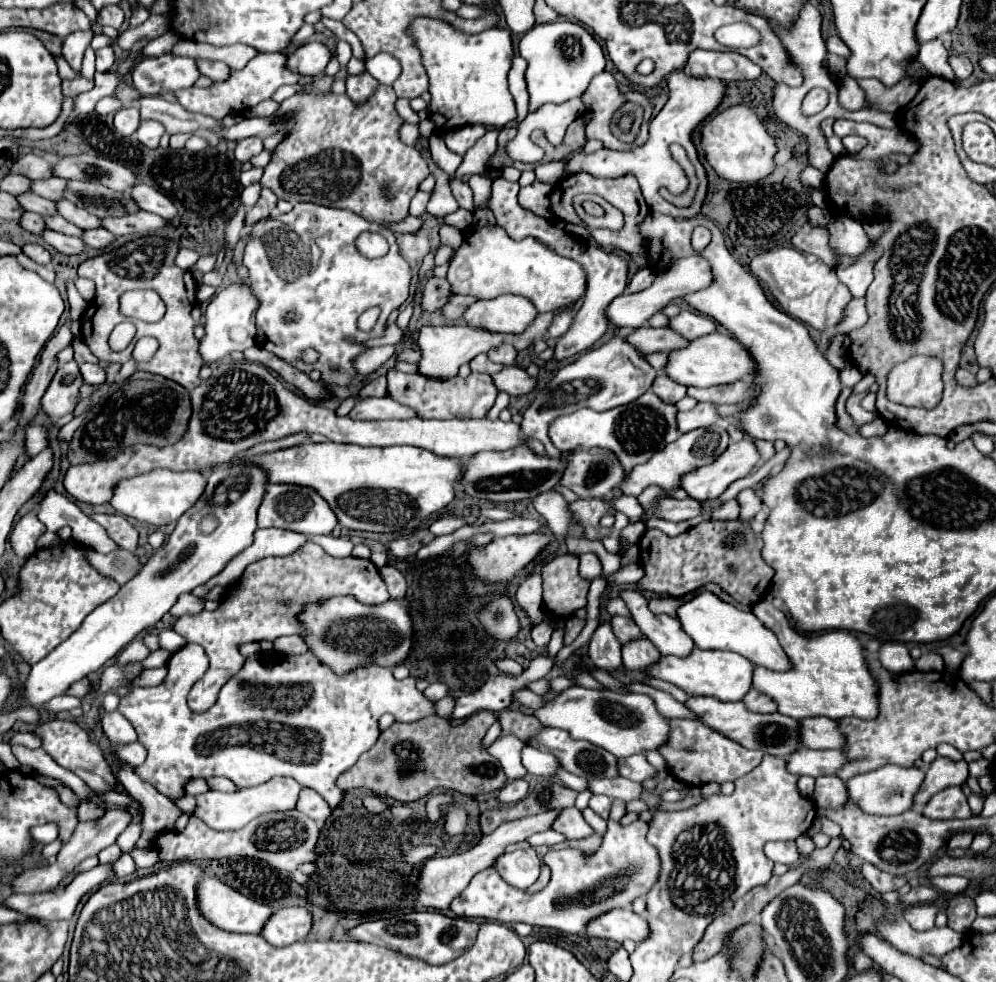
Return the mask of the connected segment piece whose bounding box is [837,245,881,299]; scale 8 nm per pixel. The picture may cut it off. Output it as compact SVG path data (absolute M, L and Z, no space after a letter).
M870 245L866 252L862 253L857 263L853 263L847 269L837 269L837 277L841 283L845 283L851 291L851 295L863 297L867 287L873 281L873 267L877 259L881 257L881 249L876 245Z

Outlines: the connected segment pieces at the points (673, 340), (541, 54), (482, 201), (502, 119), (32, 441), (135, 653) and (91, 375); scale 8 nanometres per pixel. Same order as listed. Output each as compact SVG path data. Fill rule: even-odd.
M637 327L625 337L625 341L629 341L629 345L637 345L637 349L641 349L641 353L653 353L653 351L669 353L673 349L687 345L687 339L683 339L669 327L661 327L661 329Z
M553 21L553 23L535 25L521 37L519 53L529 63L527 73L525 73L527 89L529 89L529 97L531 97L529 111L535 111L543 103L565 103L573 97L581 97L585 93L585 89L589 87L591 79L595 75L603 73L603 69L605 69L603 47L583 25L573 23L573 21ZM567 37L575 37L580 42L581 59L565 61L565 57L561 57L559 46Z
M471 175L471 179L469 179L469 187L473 189L475 209L477 209L477 207L487 207L487 203L489 203L491 181L485 179L485 177L481 177L481 175Z
M415 17L407 35L413 37L421 51L423 67L429 75L429 119L437 131L449 131L451 125L463 127L481 123L485 127L505 127L517 123L515 101L507 89L507 71L513 61L511 33L495 27L479 35L461 33L447 21L433 17Z
M30 425L26 430L25 447L29 458L34 457L48 446L49 434L42 426Z
M133 639L117 657L115 657L115 665L121 665L121 667L125 667L125 665L131 665L131 663L141 663L141 661L145 661L147 657L149 657L149 647L141 641L141 639Z
M83 363L79 365L83 381L89 385L101 385L105 381L105 371L101 369L101 365L91 365L91 363Z

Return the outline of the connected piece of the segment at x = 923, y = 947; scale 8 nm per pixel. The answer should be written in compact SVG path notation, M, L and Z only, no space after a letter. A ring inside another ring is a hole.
M899 917L899 921L893 919L877 919L875 929L879 935L883 935L885 941L889 941L893 947L897 947L901 953L921 957L923 953L941 957L947 951L961 945L963 935L953 931L951 927L933 927L929 931L913 931L911 925Z

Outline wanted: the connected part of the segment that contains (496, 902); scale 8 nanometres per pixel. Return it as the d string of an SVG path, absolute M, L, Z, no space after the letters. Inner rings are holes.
M609 821L607 833L603 837L601 849L591 855L583 855L579 849L550 850L543 858L551 871L549 885L539 893L523 893L521 889L505 883L499 873L489 867L473 877L467 889L453 899L451 911L459 917L469 919L487 919L499 921L512 927L517 921L559 929L563 933L581 934L585 925L597 915L615 909L629 907L633 899L641 897L651 889L659 875L659 855L657 849L645 841L647 823L633 821L627 827L621 827L617 821Z

